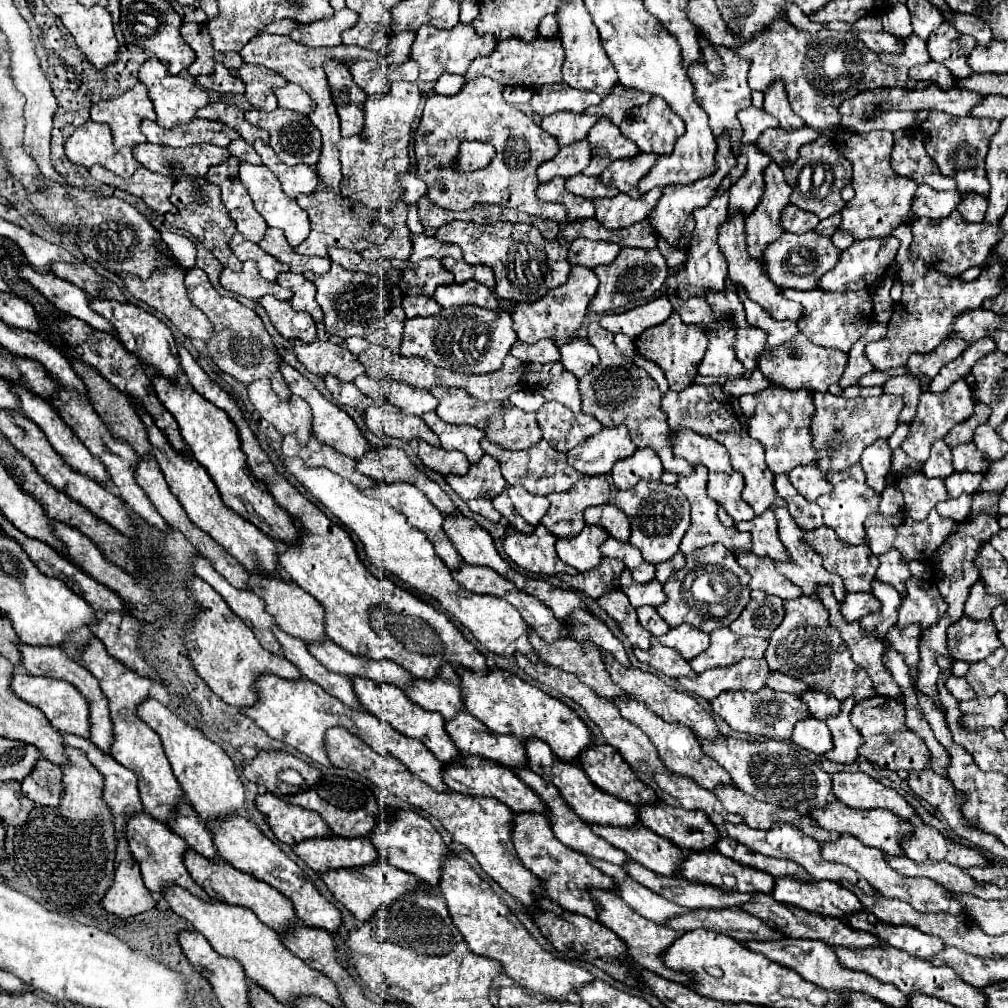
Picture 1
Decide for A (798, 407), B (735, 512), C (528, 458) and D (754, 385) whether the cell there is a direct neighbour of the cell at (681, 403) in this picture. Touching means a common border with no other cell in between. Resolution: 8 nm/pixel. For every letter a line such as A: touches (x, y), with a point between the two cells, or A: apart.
A: touches (757, 440)
B: touches (742, 490)
C: apart
D: touches (727, 393)

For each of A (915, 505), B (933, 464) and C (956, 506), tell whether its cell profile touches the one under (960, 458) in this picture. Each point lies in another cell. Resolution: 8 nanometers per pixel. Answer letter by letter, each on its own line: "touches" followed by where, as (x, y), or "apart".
A: apart
B: touches (951, 460)
C: apart

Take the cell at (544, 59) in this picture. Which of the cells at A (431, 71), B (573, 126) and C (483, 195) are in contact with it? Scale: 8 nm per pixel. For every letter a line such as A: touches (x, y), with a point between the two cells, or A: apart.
A: touches (481, 56)
B: apart
C: touches (487, 77)

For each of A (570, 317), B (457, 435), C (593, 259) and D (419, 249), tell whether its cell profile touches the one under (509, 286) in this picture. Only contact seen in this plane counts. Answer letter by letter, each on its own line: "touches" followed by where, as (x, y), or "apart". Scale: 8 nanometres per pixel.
A: touches (547, 291)
B: apart
C: touches (567, 259)
D: touches (451, 243)

